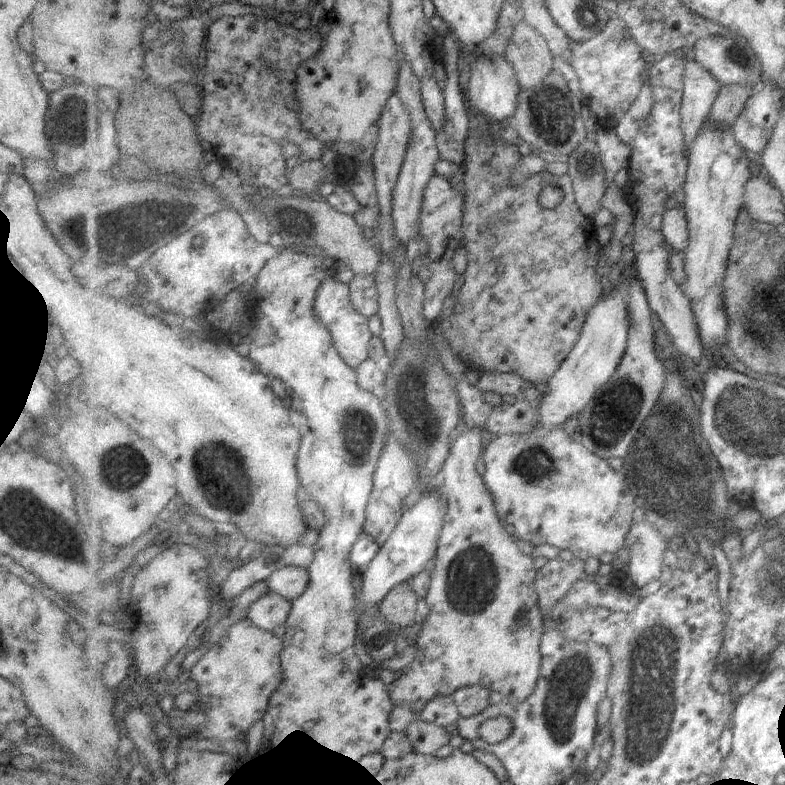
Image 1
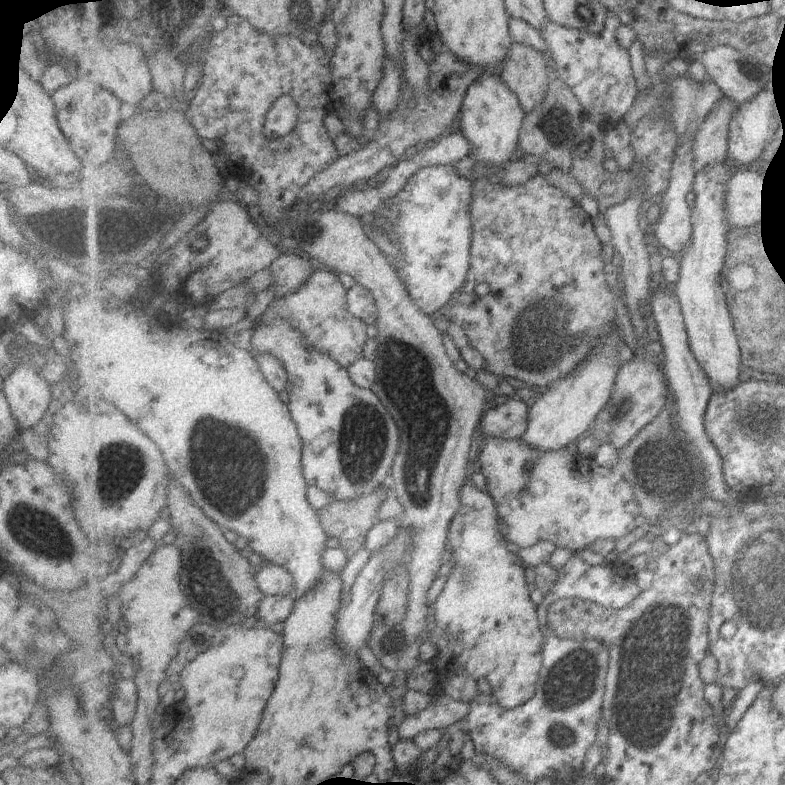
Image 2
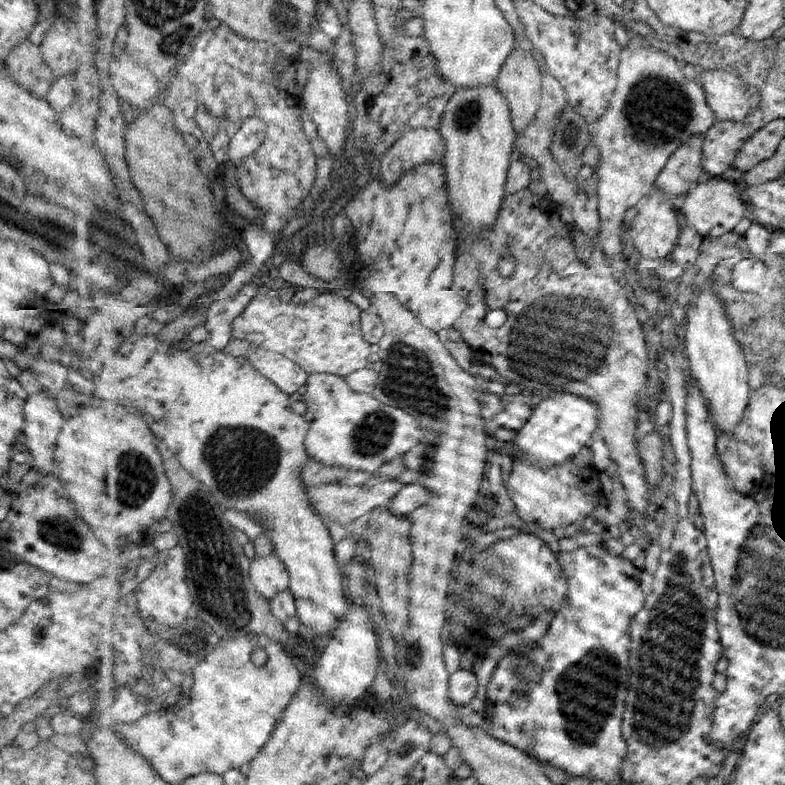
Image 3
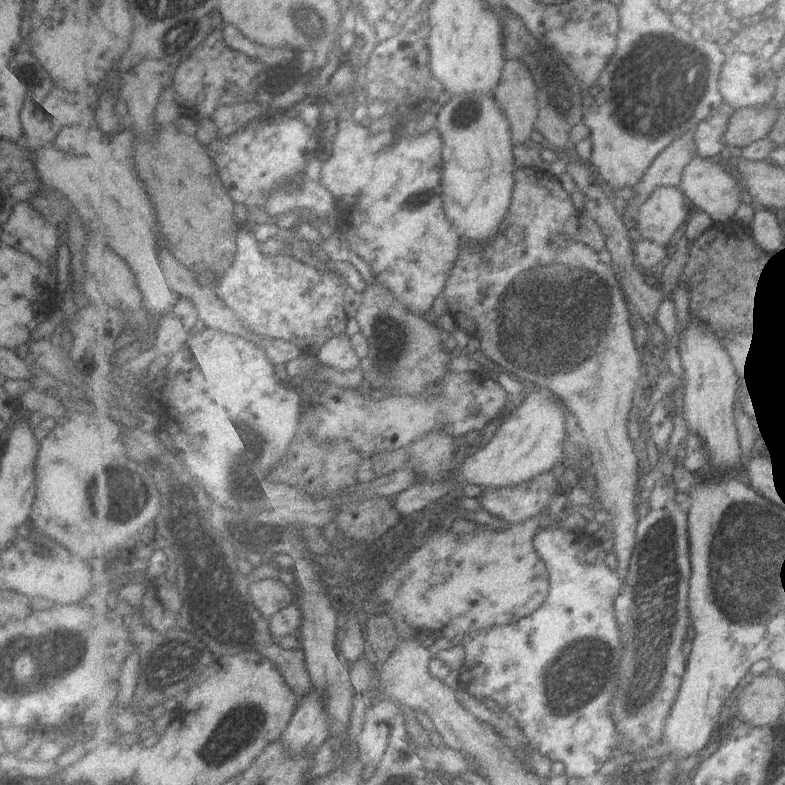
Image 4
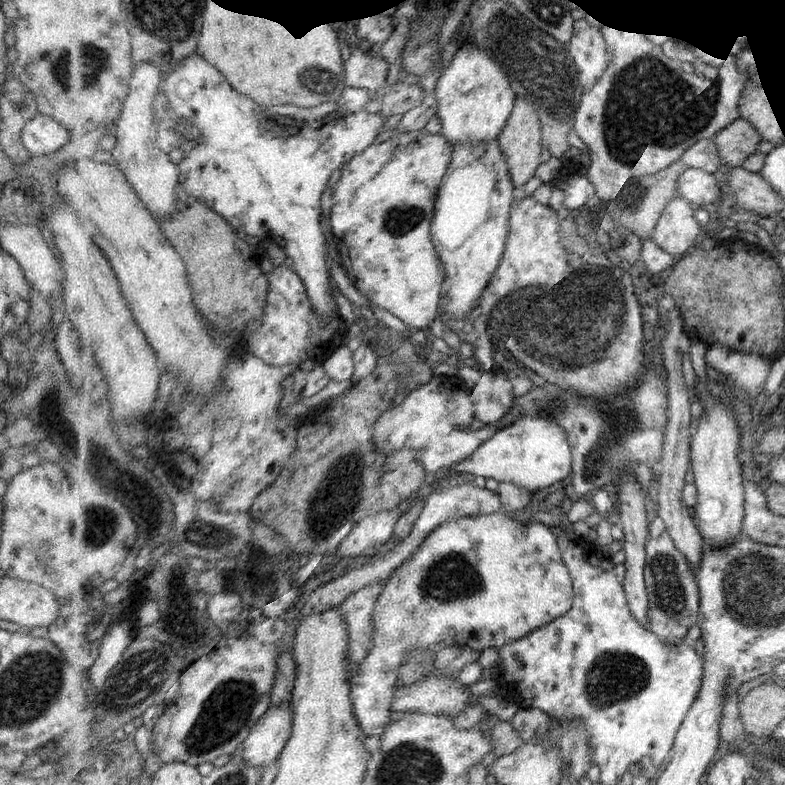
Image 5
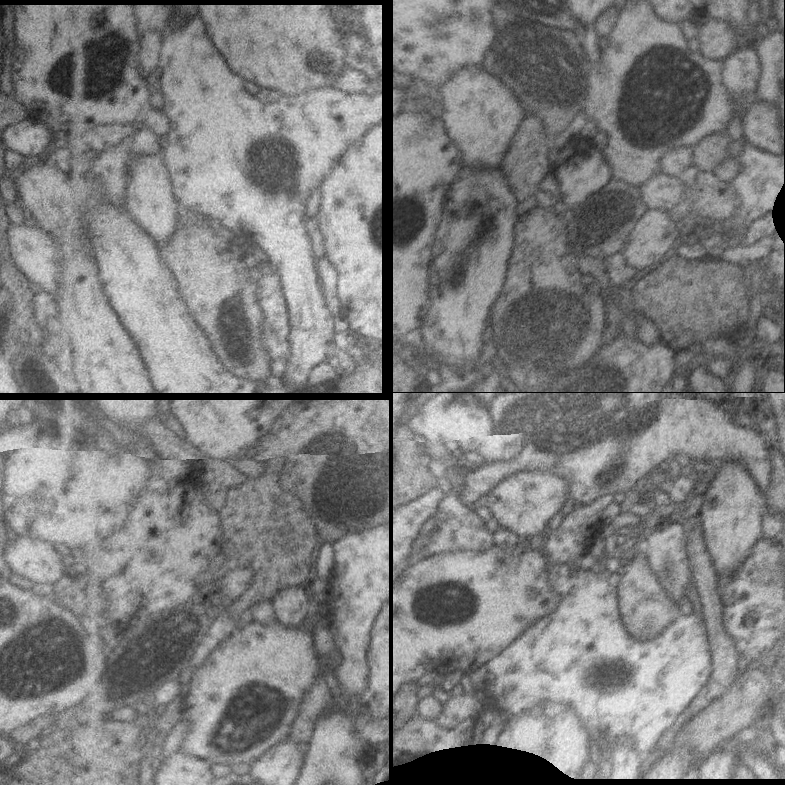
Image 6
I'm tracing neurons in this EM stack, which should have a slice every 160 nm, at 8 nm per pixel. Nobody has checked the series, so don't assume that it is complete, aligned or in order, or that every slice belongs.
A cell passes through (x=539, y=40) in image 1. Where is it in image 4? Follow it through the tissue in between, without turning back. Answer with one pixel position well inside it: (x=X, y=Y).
(x=517, y=94)

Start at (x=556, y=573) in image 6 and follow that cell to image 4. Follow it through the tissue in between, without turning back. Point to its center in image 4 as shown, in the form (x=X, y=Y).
(x=556, y=672)

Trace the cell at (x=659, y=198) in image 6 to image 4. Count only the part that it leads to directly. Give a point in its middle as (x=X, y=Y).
(x=713, y=188)

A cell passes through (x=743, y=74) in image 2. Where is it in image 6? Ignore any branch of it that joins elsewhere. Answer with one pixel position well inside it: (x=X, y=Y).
(x=763, y=126)

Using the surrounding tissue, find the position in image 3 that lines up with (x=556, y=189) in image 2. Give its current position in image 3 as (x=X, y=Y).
(x=542, y=198)

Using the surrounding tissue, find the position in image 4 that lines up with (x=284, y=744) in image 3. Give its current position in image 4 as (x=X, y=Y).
(x=281, y=748)

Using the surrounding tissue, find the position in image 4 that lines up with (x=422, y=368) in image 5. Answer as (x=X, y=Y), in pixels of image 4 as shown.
(x=429, y=359)

